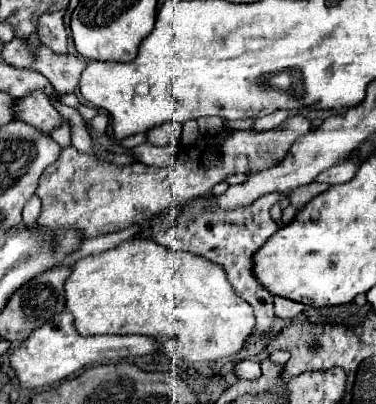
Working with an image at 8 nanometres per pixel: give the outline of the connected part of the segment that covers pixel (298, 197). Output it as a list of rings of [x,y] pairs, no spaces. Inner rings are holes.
[[[310,182],[310,184],[306,184],[306,186],[298,186],[298,188],[294,188],[288,196],[290,196],[290,202],[292,202],[292,206],[296,206],[296,208],[302,208],[302,206],[306,206],[314,196],[318,196],[318,194],[322,194],[324,190],[326,190],[328,186],[326,184],[318,184],[318,182]]]

